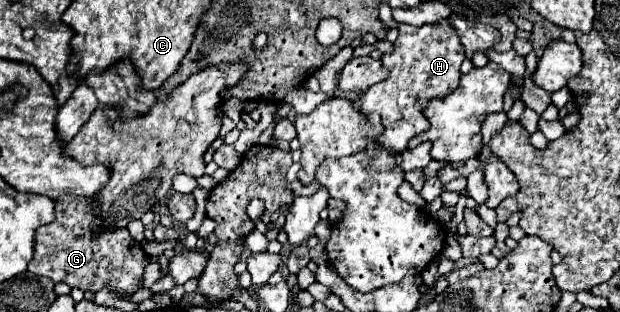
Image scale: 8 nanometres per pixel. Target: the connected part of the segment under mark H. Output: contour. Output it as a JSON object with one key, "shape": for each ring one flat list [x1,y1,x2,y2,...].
{"shape":[[448,17,432,25,412,27,406,23,398,25,398,39,394,41,394,51,382,55,384,69,388,69,388,79,368,87,360,93,358,109,364,113,378,112,384,123,384,133,380,135,380,145,392,153,402,153,408,141,422,131,430,129,430,121,424,117,416,101,430,101,452,93,460,81,460,65,464,61,464,47,456,37]]}

